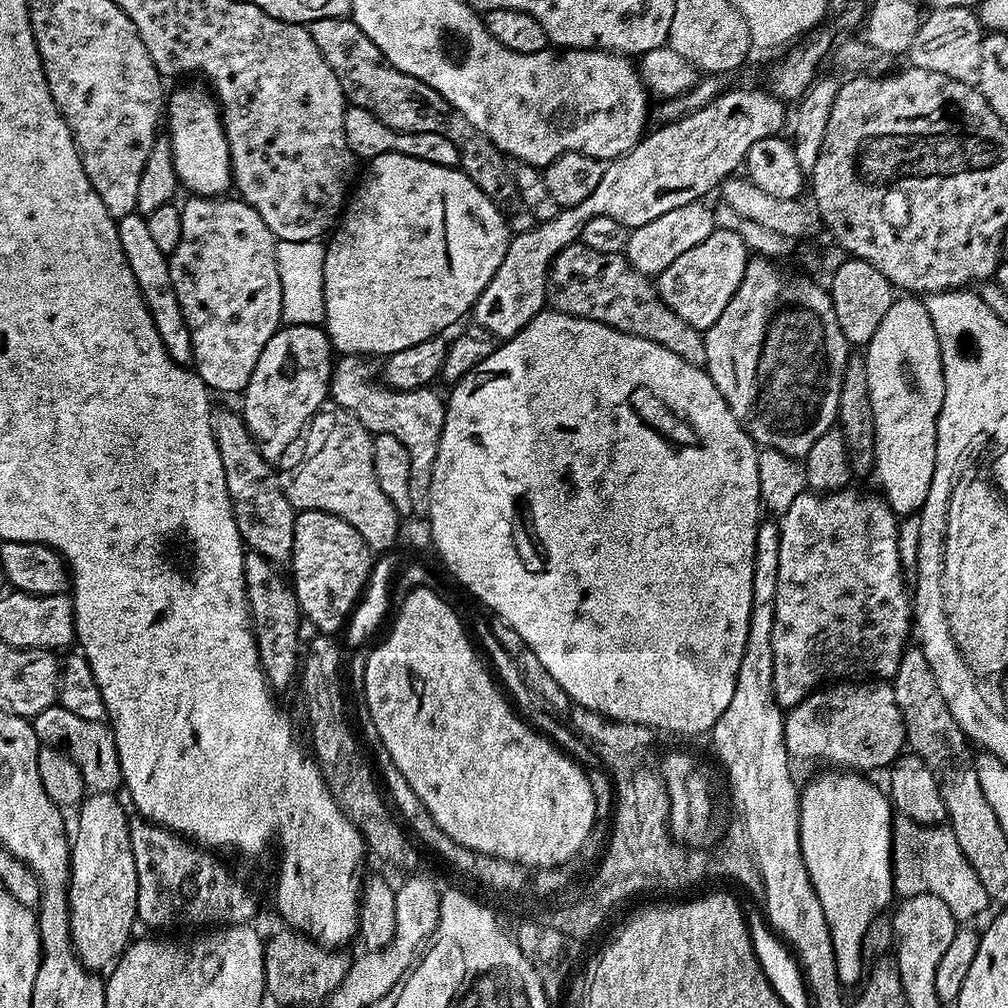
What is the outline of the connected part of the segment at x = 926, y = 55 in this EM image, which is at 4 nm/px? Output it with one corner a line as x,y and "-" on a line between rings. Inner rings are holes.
971,7
929,11
921,19
914,42
908,48
907,63
914,68
934,70
934,74
946,74
946,78
954,78
958,82
979,85
985,35
979,15

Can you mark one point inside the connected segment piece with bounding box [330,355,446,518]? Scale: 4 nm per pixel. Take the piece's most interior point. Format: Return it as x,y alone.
415,417

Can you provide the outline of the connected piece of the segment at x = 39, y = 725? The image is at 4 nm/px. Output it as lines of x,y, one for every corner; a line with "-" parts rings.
53,706
31,717
30,723
43,747
62,750
62,754
66,754
66,758
78,766
85,789
113,794
121,791
124,775
118,762
118,746
111,727
104,720
90,722
90,718
78,718
78,714
70,714
70,710

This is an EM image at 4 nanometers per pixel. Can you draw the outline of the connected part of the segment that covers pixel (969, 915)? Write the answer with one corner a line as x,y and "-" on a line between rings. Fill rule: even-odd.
897,815
892,821
892,886
900,898
934,894
950,906
957,922
972,922
979,912
990,908
990,901
968,860
959,850
948,852
948,844
950,848
947,827
916,824
910,818

